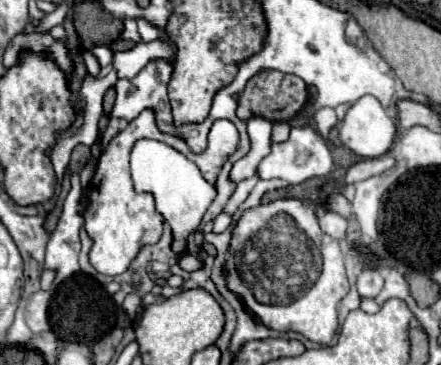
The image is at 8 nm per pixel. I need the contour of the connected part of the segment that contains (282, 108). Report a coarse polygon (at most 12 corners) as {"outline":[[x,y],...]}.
{"outline":[[265,70],[247,82],[239,118],[287,122],[305,106],[299,76]]}

